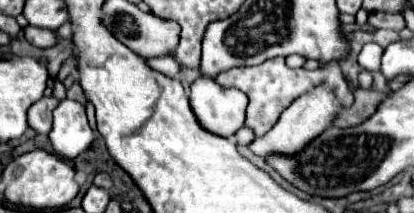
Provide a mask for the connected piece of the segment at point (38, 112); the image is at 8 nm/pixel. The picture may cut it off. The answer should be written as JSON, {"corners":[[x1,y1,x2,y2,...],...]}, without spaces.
{"corners":[[44,96,40,98,28,112,28,124,34,128,38,134,48,134,52,128,52,110,60,104,54,96]]}

